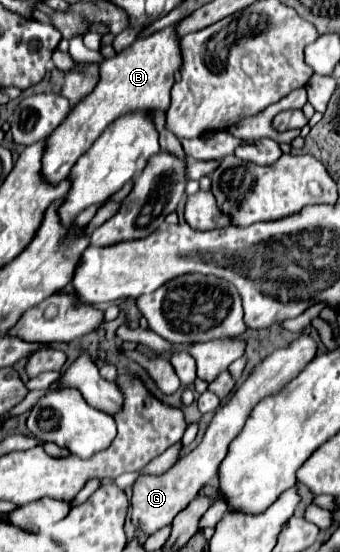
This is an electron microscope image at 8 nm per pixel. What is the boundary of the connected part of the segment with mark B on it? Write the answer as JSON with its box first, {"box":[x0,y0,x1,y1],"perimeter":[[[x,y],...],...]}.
{"box":[43,27,181,185],"perimeter":[[[165,27],[145,39],[137,39],[133,45],[123,49],[111,59],[99,65],[99,81],[95,89],[85,95],[69,113],[69,117],[53,131],[45,143],[43,151],[43,179],[51,185],[61,183],[77,159],[91,149],[91,145],[101,137],[101,133],[119,117],[135,113],[141,109],[161,109],[169,107],[169,93],[175,83],[175,71],[181,67],[179,37],[173,27]]]}

